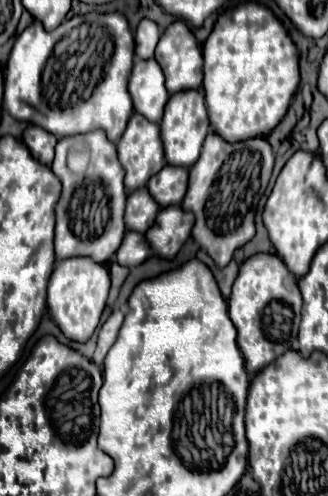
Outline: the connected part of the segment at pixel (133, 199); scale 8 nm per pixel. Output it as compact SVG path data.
M138 188L128 196L126 204L126 228L134 232L146 232L158 214L160 206L150 198L150 192L146 188Z

